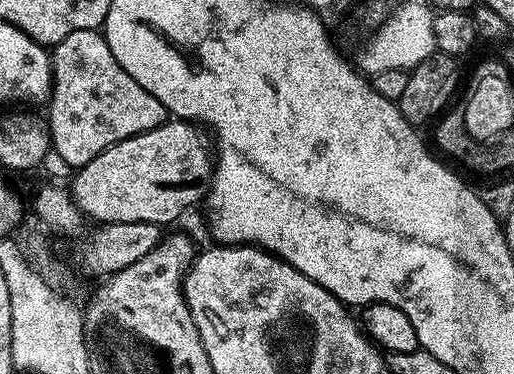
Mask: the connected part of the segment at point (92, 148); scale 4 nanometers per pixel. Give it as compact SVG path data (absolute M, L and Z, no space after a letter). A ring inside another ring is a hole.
M101 30L77 31L68 33L64 41L53 44L52 66L54 69L54 85L50 89L48 106L48 126L53 154L59 155L71 169L88 165L100 152L106 151L114 143L124 141L133 135L148 133L161 123L167 122L168 112L164 104L144 85L137 83L132 76L112 57L112 49L108 49L108 41Z

